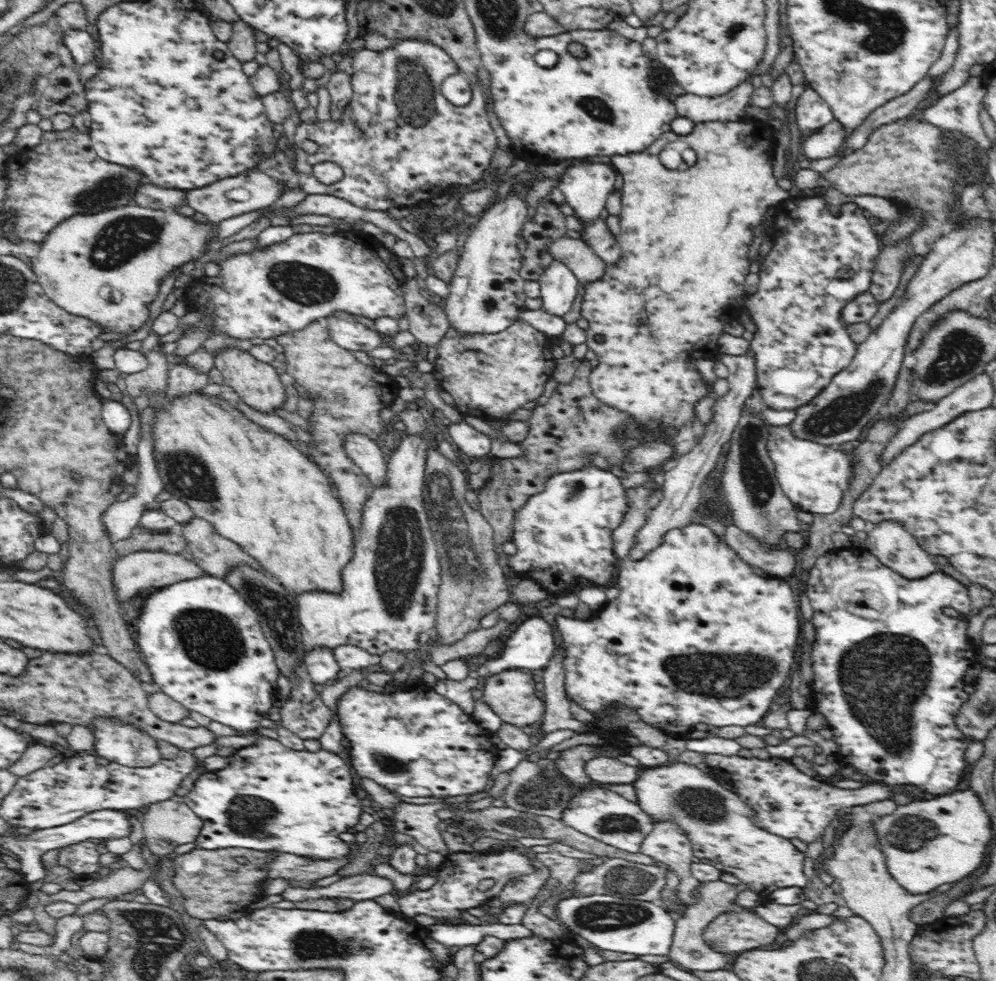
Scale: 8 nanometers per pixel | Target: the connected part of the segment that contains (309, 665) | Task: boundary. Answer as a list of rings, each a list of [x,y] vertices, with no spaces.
[[[314,647],[305,652],[304,665],[315,684],[327,686],[334,682],[341,668],[331,648]]]

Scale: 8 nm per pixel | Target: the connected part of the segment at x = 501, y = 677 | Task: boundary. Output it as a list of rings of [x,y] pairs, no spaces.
[[[506,669],[485,678],[481,697],[502,722],[520,728],[534,724],[545,711],[542,699],[536,697],[536,677],[518,669]]]

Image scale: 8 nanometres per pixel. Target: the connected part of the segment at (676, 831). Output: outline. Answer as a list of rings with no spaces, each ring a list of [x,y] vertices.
[[[673,820],[654,822],[652,832],[646,835],[642,843],[641,852],[664,862],[676,873],[680,880],[677,893],[686,906],[697,904],[693,893],[702,883],[690,873],[693,848],[684,831]]]

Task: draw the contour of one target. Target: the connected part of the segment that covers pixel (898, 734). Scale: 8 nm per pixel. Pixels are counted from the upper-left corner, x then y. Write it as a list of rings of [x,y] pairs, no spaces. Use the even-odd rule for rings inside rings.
[[[850,548],[844,550],[832,549],[824,556],[816,558],[816,564],[809,570],[809,578],[807,579],[808,598],[812,605],[814,618],[814,628],[816,628],[816,638],[811,645],[812,655],[812,669],[814,669],[814,683],[811,686],[811,696],[808,698],[808,708],[812,712],[820,713],[826,717],[828,728],[830,728],[832,739],[838,744],[838,752],[834,754],[836,760],[842,765],[854,766],[858,771],[858,775],[869,782],[884,783],[886,785],[894,784],[912,784],[916,788],[928,794],[946,795],[954,792],[956,785],[964,777],[964,769],[968,762],[964,760],[964,753],[971,740],[958,730],[956,723],[957,712],[960,710],[962,704],[969,699],[969,694],[963,691],[966,686],[964,682],[964,675],[966,670],[977,662],[978,650],[977,645],[974,644],[968,636],[967,628],[968,622],[962,621],[962,619],[956,619],[952,616],[948,616],[944,613],[942,608],[950,606],[958,612],[961,612],[969,618],[972,616],[972,602],[968,594],[968,589],[960,581],[950,577],[948,573],[942,571],[936,571],[921,579],[906,579],[904,576],[899,575],[896,571],[884,566],[878,557],[870,553],[867,549],[863,548]],[[856,592],[868,592],[868,596],[864,594],[864,600],[866,604],[870,604],[868,608],[874,608],[874,606],[882,606],[880,602],[874,602],[874,596],[870,596],[870,592],[880,592],[880,594],[890,594],[890,596],[880,596],[886,600],[886,606],[884,606],[884,612],[880,612],[876,620],[870,620],[870,618],[864,618],[860,612],[860,606],[856,606]],[[878,768],[884,768],[886,774],[878,774]]]

